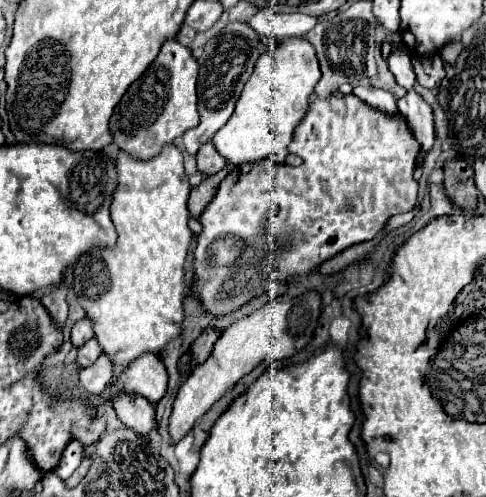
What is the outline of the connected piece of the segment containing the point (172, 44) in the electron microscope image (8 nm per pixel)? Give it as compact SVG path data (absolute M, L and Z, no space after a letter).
M174 39L166 41L152 65L128 87L122 101L116 105L110 117L114 145L140 161L148 161L154 159L164 145L174 143L176 137L194 129L200 121L196 107L196 81L198 63L192 57L192 51Z

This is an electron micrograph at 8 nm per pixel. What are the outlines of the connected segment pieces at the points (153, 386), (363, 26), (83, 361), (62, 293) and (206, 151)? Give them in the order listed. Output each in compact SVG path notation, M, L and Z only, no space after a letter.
M144 355L128 371L122 371L114 381L110 381L102 393L102 399L114 401L116 395L142 395L150 403L158 403L166 393L168 373L160 357Z
M356 1L346 11L336 13L332 19L318 23L312 31L306 33L306 39L316 47L322 71L322 79L314 89L314 95L318 99L332 97L334 91L338 91L338 87L344 83L356 87L362 83L364 77L372 79L376 75L376 27L378 21L372 13L372 1Z
M90 339L90 341L86 341L80 349L78 349L78 355L76 355L76 365L78 367L82 367L82 369L86 369L86 367L90 367L98 357L100 357L100 345L96 343L96 339Z
M72 269L66 271L64 281L62 281L58 287L46 291L44 297L40 299L40 303L46 307L48 315L52 317L54 325L60 327L60 329L64 327L64 323L66 323L66 315L68 315L68 305L66 305L66 285L68 285L70 281L72 281Z
M206 143L198 149L196 163L198 163L200 173L204 173L204 175L214 175L226 167L226 159L216 151L216 147L212 143Z

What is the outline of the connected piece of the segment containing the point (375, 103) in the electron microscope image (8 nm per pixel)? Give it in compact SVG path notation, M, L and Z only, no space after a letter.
M356 87L354 95L358 99L362 99L364 103L368 103L370 107L388 113L388 115L396 115L398 107L396 107L396 99L392 93L382 91L382 89L374 89L374 87Z

